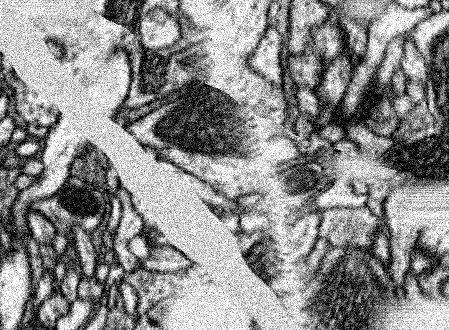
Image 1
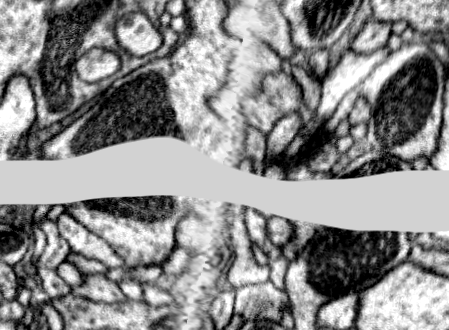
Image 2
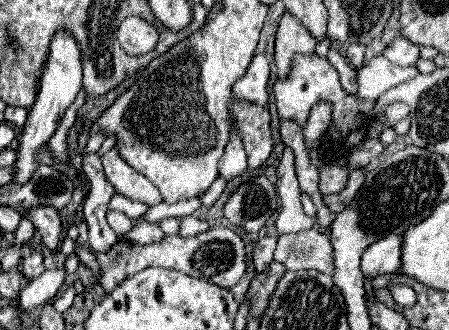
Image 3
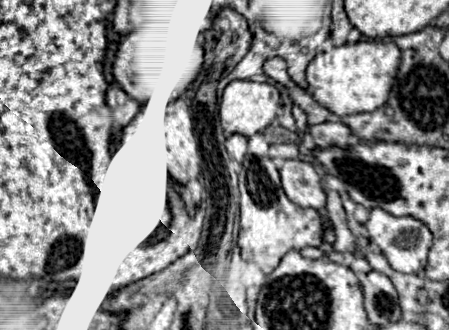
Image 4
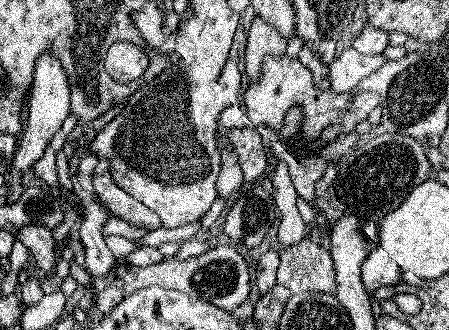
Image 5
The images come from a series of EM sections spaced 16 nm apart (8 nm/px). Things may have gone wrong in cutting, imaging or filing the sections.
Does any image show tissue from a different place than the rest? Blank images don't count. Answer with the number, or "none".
4

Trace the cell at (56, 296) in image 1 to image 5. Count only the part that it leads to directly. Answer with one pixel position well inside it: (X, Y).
(6, 310)

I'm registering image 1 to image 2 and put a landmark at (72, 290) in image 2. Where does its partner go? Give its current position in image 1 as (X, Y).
(144, 265)

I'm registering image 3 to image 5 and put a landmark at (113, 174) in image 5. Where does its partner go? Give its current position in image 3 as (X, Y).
(121, 147)

